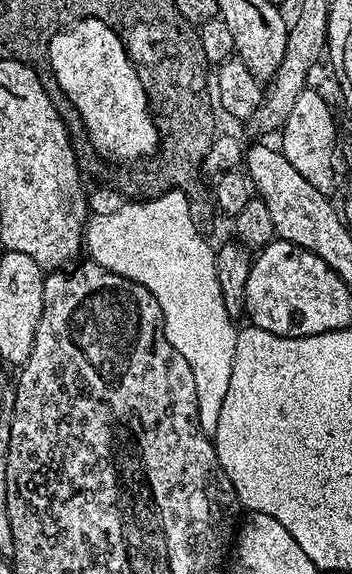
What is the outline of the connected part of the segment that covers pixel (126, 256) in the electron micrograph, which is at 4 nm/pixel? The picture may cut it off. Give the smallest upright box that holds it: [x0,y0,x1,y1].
[107,189,238,435]

